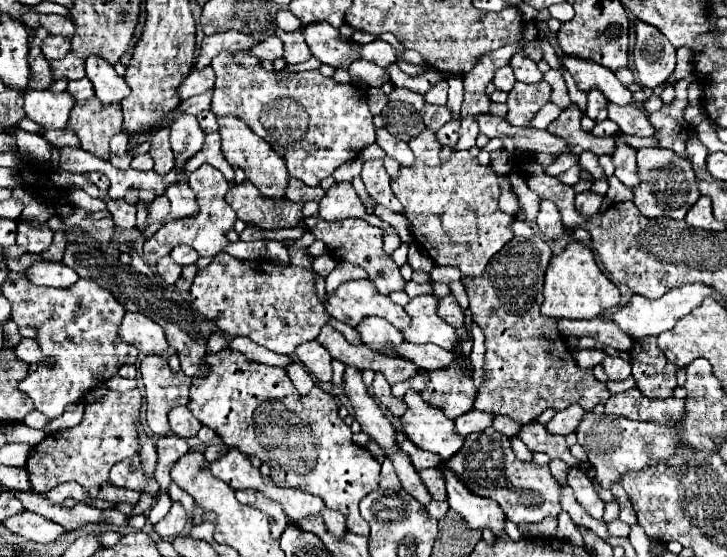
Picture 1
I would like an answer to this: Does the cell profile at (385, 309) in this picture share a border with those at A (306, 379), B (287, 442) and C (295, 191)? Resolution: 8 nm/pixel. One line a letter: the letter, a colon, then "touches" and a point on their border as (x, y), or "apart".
A: apart
B: apart
C: apart

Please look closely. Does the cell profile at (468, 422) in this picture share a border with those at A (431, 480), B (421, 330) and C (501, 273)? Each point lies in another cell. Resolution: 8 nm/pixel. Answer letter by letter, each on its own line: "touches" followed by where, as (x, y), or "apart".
A: apart
B: apart
C: touches (485, 411)

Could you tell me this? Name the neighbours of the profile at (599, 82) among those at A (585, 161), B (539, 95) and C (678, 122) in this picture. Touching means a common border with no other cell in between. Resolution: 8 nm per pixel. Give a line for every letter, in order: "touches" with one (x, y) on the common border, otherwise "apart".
A: apart
B: apart
C: apart

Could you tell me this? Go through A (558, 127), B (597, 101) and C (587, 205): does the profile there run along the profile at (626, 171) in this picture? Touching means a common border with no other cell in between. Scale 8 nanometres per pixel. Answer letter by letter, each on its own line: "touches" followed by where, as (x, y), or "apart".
A: touches (615, 145)
B: apart
C: apart

